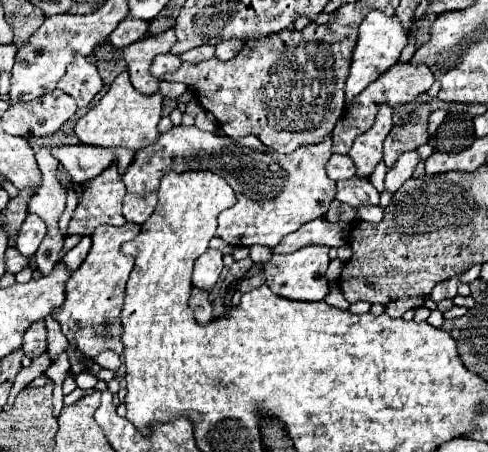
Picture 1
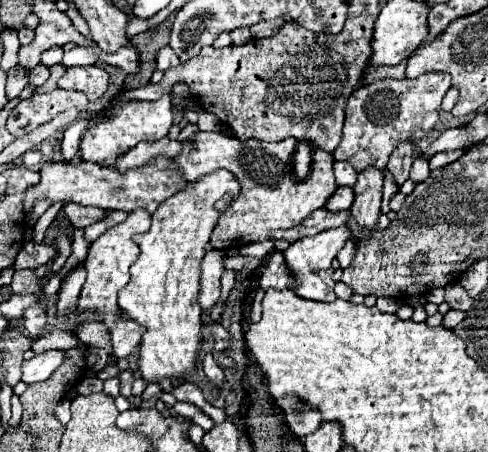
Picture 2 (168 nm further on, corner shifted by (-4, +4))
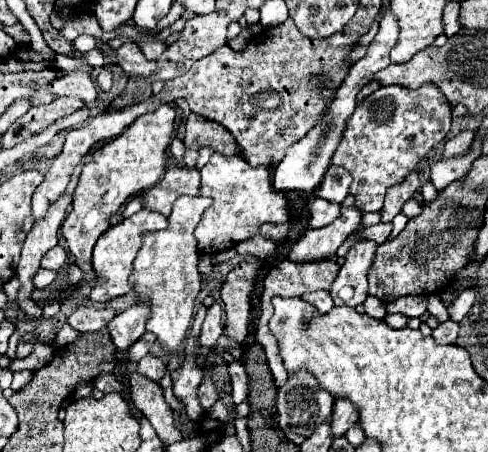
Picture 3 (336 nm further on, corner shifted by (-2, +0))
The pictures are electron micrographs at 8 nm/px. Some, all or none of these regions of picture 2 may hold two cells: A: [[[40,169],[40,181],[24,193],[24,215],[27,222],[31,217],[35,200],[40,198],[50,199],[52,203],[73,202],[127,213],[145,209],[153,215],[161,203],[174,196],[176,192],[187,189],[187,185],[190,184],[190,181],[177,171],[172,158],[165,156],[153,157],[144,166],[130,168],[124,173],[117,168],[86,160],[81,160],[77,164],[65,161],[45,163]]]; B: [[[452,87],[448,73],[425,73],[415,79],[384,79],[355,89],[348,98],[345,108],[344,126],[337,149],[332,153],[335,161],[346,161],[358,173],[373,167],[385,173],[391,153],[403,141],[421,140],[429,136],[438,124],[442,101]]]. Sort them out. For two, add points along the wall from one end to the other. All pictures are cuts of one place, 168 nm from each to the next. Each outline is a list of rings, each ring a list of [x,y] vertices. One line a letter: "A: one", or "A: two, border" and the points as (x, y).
A: one
B: one

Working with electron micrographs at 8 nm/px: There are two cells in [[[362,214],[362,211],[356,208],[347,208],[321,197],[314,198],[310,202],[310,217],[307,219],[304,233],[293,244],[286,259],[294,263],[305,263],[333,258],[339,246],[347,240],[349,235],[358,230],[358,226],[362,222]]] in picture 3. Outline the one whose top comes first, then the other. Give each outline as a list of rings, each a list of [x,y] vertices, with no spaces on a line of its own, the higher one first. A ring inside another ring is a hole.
[[[316,197],[310,202],[310,217],[305,229],[319,229],[332,224],[341,215],[342,205],[329,202],[321,197]]]
[[[342,205],[341,215],[332,224],[319,229],[305,229],[286,259],[294,263],[305,263],[333,258],[339,246],[358,230],[362,214],[356,208]]]

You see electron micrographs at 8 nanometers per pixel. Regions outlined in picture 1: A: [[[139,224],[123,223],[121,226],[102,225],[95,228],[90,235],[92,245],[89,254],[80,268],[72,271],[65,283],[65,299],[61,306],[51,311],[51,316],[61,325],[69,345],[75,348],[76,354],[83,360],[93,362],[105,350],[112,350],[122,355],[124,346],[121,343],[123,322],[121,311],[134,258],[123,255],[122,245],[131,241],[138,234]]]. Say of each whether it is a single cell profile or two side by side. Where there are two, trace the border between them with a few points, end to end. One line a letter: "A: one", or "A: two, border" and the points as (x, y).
A: one

